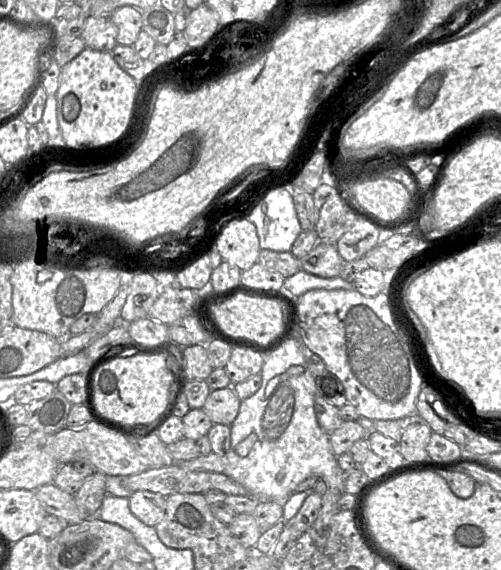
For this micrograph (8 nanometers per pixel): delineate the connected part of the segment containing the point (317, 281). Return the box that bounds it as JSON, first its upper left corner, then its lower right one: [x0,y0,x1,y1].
[281,270,355,299]

